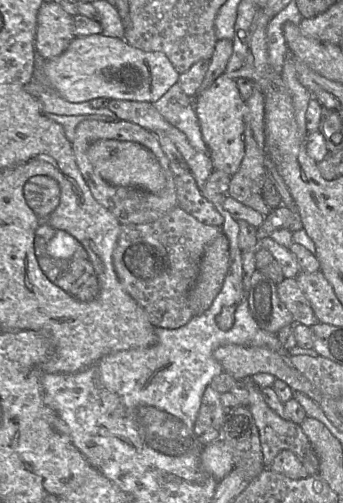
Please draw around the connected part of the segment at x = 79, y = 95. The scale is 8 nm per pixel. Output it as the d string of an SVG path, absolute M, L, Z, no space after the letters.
M103 34L75 37L60 56L42 63L41 71L48 86L71 103L90 102L97 98L155 103L180 76L164 53L146 52L131 46L125 39Z

